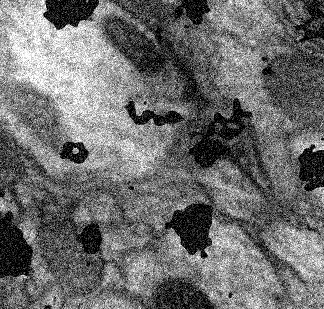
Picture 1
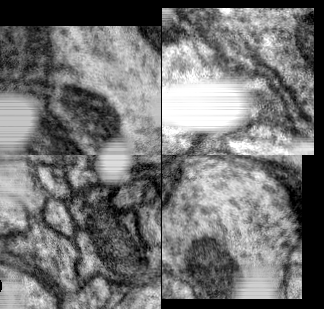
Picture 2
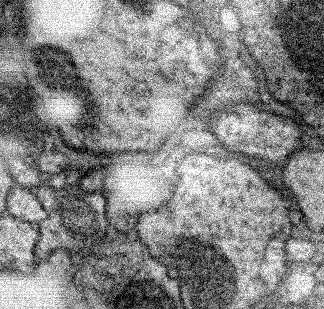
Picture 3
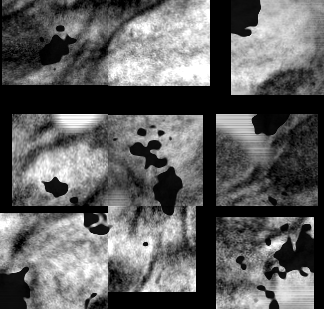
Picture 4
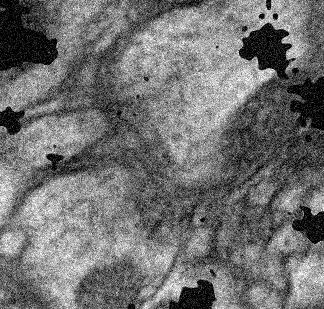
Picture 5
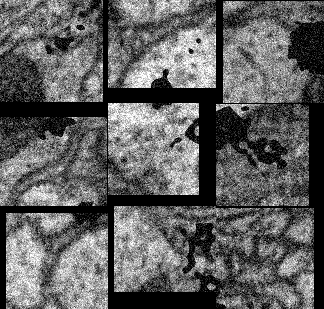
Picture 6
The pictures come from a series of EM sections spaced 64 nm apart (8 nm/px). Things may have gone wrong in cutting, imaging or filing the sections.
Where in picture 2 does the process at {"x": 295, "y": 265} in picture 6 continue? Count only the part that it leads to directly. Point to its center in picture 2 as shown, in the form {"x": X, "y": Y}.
{"x": 56, "y": 216}

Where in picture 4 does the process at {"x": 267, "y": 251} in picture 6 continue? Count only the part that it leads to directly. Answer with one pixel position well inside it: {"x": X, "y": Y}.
{"x": 234, "y": 222}

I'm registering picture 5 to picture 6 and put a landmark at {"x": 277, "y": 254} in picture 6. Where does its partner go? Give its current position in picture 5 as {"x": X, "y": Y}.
{"x": 261, "y": 236}

